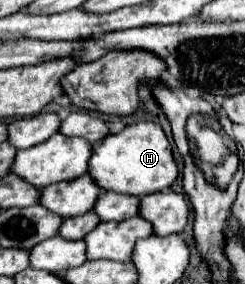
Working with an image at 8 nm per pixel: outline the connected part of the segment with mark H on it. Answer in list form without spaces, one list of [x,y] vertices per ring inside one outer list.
[[[139,121],[125,127],[117,135],[107,135],[103,143],[93,149],[89,173],[95,183],[105,191],[141,197],[169,189],[175,183],[179,169],[173,157],[173,147],[165,137],[161,125],[153,121]]]

